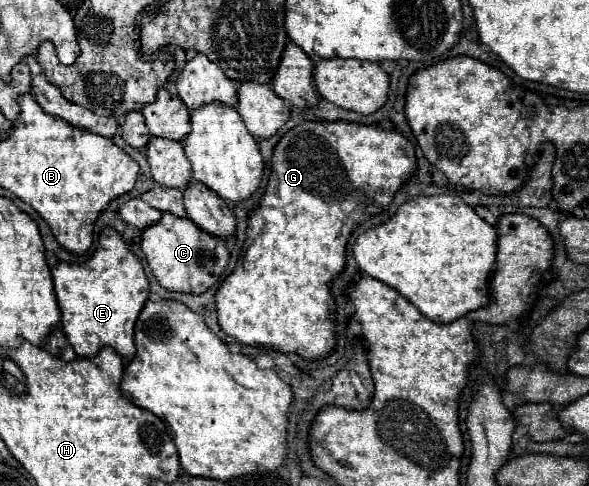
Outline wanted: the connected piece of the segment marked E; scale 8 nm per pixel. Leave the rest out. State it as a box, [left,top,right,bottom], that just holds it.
[52,228,150,360]

